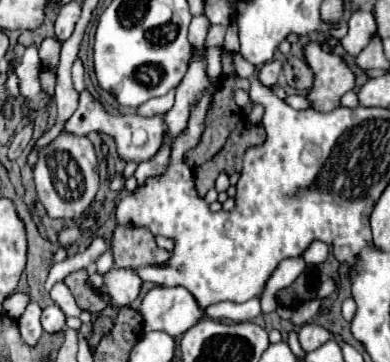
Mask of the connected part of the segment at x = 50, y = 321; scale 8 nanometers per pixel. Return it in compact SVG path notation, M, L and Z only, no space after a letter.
M57 305L45 307L43 315L41 315L41 325L43 325L43 331L47 331L47 333L57 333L57 331L65 329L65 315L63 315L63 311Z

